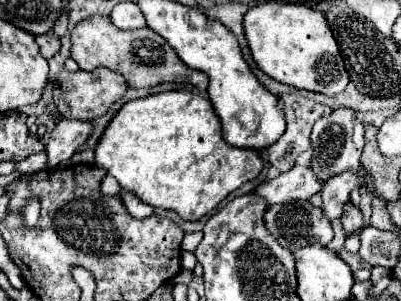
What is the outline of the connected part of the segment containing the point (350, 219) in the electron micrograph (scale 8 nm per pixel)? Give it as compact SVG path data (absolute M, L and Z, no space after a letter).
M347 201L347 205L345 205L341 223L343 223L343 229L347 231L347 235L349 235L349 233L357 233L357 231L361 231L361 227L363 227L361 211L359 211L359 207L351 205L351 201Z

